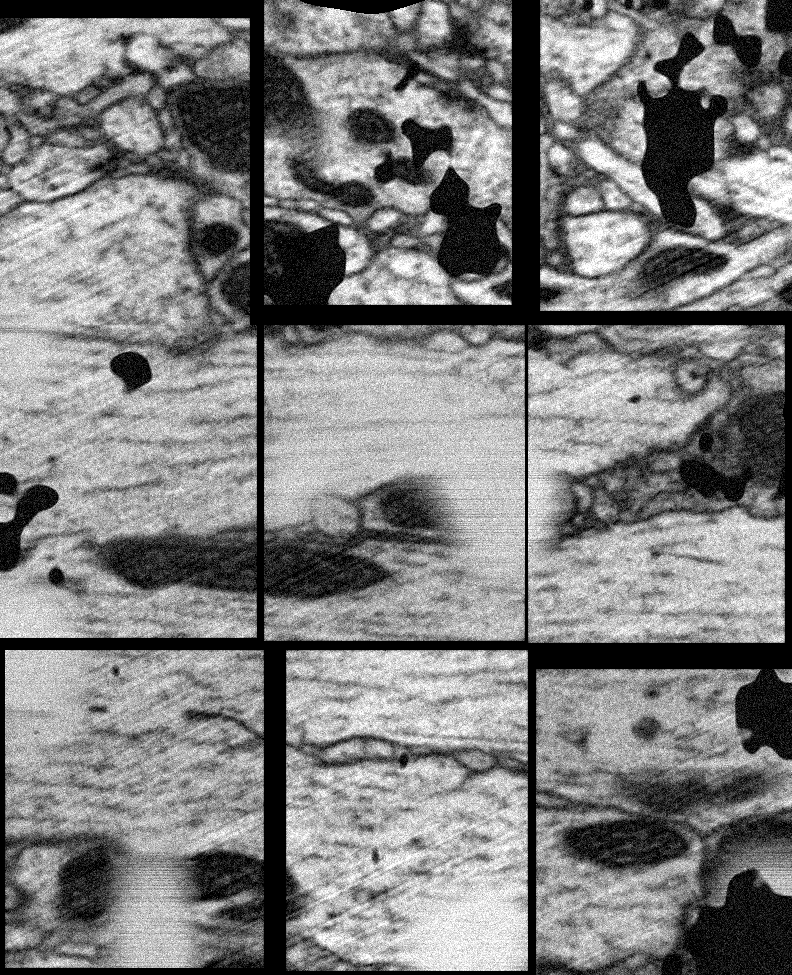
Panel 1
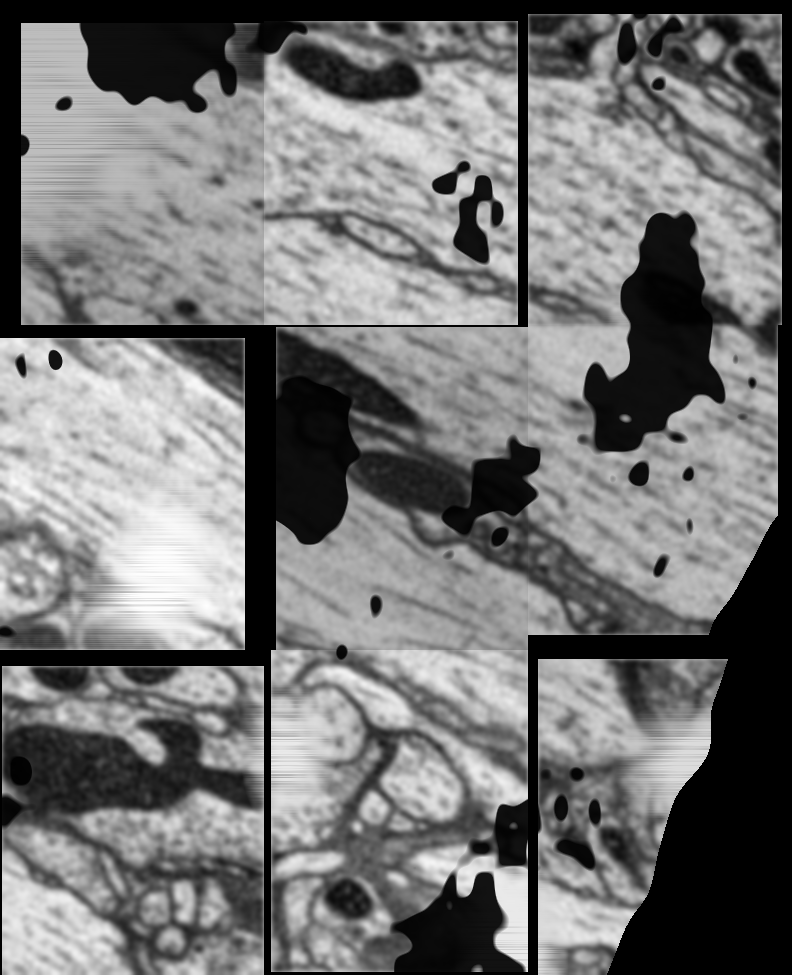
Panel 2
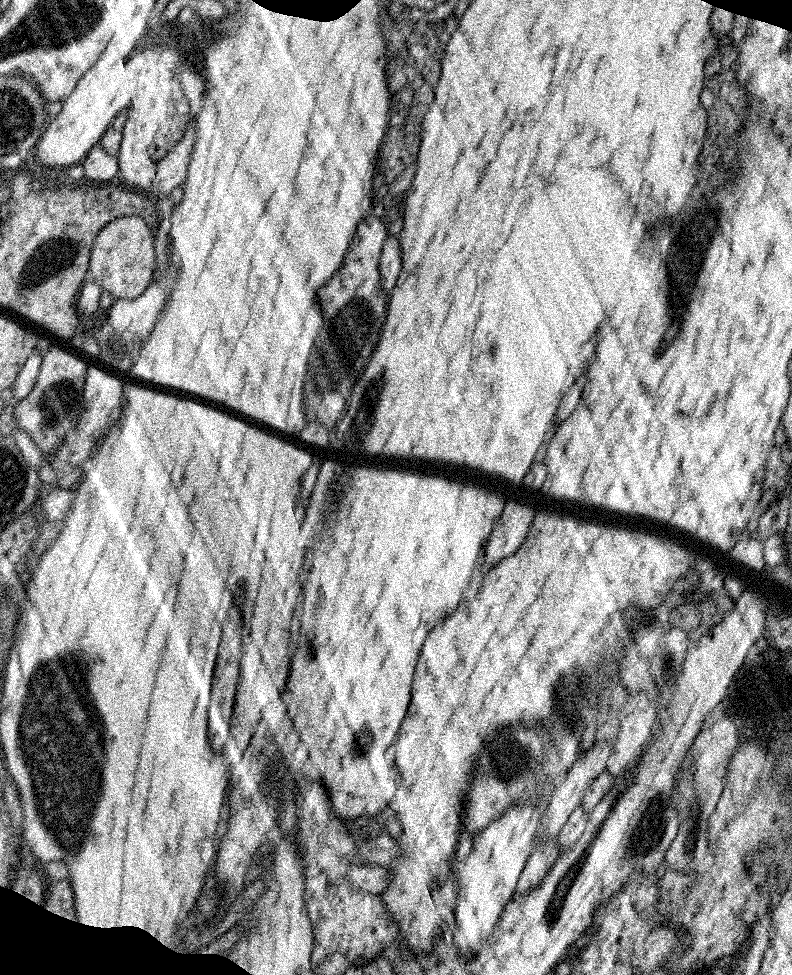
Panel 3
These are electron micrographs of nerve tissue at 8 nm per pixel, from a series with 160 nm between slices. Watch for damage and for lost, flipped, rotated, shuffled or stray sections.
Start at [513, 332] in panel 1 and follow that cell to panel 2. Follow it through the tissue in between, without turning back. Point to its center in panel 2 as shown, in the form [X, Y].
[276, 663]

